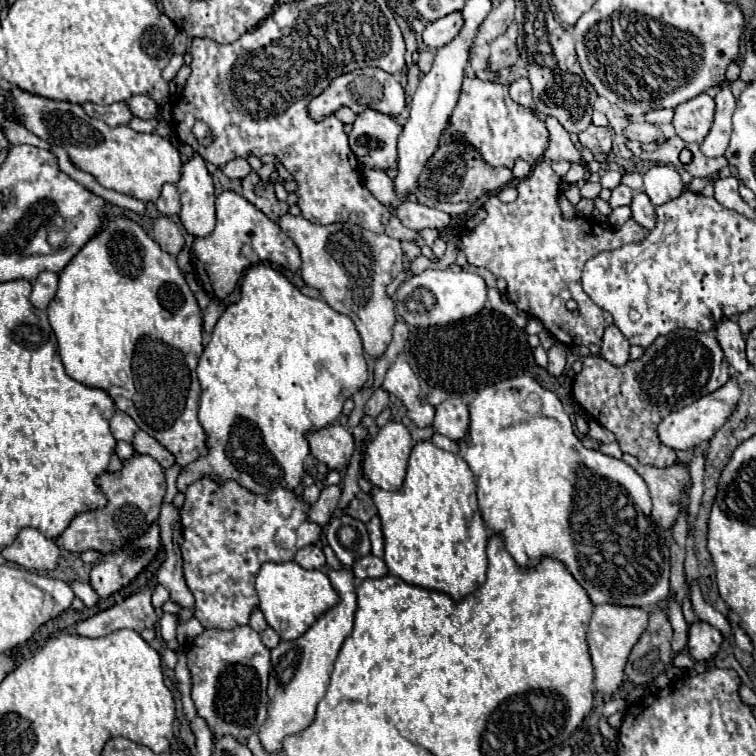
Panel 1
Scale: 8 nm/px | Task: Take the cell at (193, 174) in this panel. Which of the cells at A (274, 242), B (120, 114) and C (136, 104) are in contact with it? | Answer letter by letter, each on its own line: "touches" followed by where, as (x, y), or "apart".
A: touches (215, 219)
B: apart
C: apart

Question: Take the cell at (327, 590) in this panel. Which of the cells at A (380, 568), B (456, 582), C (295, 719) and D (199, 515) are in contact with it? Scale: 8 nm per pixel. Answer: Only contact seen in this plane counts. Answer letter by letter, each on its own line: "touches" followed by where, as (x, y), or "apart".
A: apart
B: apart
C: touches (324, 612)
D: touches (257, 573)

